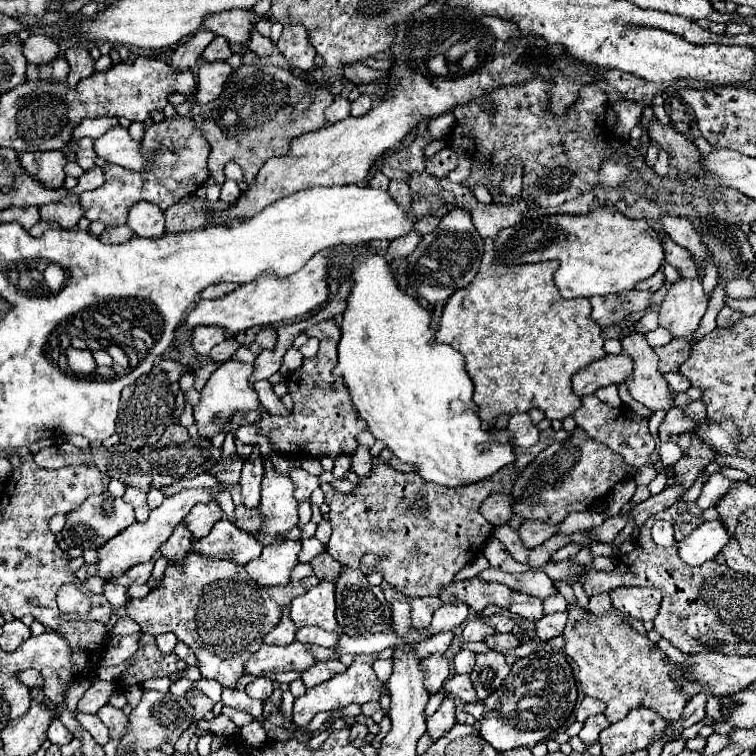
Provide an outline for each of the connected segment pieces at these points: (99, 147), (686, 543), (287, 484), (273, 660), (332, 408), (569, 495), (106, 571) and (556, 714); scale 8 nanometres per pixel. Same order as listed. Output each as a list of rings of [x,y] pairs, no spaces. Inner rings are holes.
[[[114,125],[100,139],[96,139],[94,149],[108,163],[114,163],[132,171],[144,171],[154,163],[154,157],[142,151],[142,143],[134,141],[128,129],[124,129],[122,125]]]
[[[714,519],[714,521],[702,523],[686,539],[682,539],[678,543],[678,553],[684,563],[696,567],[708,559],[714,559],[716,553],[728,545],[728,541],[730,541],[730,535],[724,529],[724,523],[720,519]]]
[[[270,459],[264,461],[266,473],[262,479],[260,513],[264,515],[264,527],[260,529],[262,545],[274,543],[276,537],[294,525],[298,525],[298,501],[294,499],[294,483],[288,475],[276,471]]]
[[[294,641],[284,647],[262,645],[260,651],[246,663],[246,673],[262,677],[266,673],[282,673],[282,671],[306,671],[316,663],[316,657],[310,651],[308,643]]]
[[[320,321],[318,325],[310,327],[306,331],[312,337],[320,339],[320,349],[312,359],[304,359],[302,367],[294,371],[286,383],[290,389],[290,397],[294,399],[294,411],[290,417],[284,419],[260,419],[258,427],[260,433],[268,433],[268,439],[272,441],[274,449],[280,453],[302,453],[310,457],[338,457],[338,455],[352,455],[354,443],[352,437],[352,427],[340,427],[340,393],[348,393],[342,379],[332,375],[332,369],[336,367],[336,345],[340,339],[340,329],[328,321]],[[344,437],[344,439],[342,439]],[[344,441],[344,443],[342,443]]]
[[[580,427],[572,435],[544,449],[516,479],[512,487],[514,513],[524,519],[540,519],[546,523],[562,523],[572,511],[586,511],[592,501],[606,497],[612,487],[624,479],[630,467],[621,455],[592,441]]]
[[[212,487],[212,489],[182,489],[180,493],[164,499],[164,503],[156,509],[150,511],[150,519],[140,523],[132,523],[128,529],[120,531],[116,537],[112,537],[110,541],[106,541],[100,549],[98,549],[98,555],[100,555],[100,561],[98,561],[98,575],[102,579],[108,579],[108,577],[116,577],[120,573],[126,573],[130,567],[138,565],[138,563],[146,563],[150,561],[150,557],[160,549],[160,545],[172,535],[172,529],[188,515],[188,511],[196,505],[196,503],[208,503],[212,501],[212,493],[220,491],[222,487]]]
[[[542,649],[528,657],[520,657],[506,675],[500,689],[486,701],[486,713],[480,721],[480,735],[498,751],[516,747],[534,747],[558,731],[576,705],[576,681],[564,653]]]

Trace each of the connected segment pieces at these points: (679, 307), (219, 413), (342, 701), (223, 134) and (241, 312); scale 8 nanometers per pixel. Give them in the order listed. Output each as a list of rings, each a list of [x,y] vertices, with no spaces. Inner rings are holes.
[[[678,279],[662,301],[660,325],[670,329],[674,337],[686,337],[698,329],[708,307],[700,279]]]
[[[226,361],[222,363],[208,379],[208,383],[202,389],[200,403],[194,407],[194,419],[200,429],[202,437],[214,437],[218,431],[224,429],[226,421],[236,413],[236,411],[252,411],[260,409],[260,401],[256,397],[256,391],[250,387],[248,379],[254,373],[254,365],[242,363],[242,361]]]
[[[358,655],[356,661],[342,675],[334,675],[330,681],[324,681],[320,685],[308,689],[302,697],[298,697],[294,701],[294,723],[298,727],[306,727],[318,711],[334,711],[334,709],[346,707],[350,703],[362,705],[368,701],[378,701],[382,683],[378,681],[376,673],[372,671],[374,661],[376,661],[376,655]]]
[[[240,65],[230,75],[230,79],[224,85],[224,93],[216,101],[206,105],[194,105],[192,109],[192,119],[196,127],[210,143],[210,157],[208,157],[210,175],[216,179],[218,185],[222,185],[226,180],[224,166],[234,157],[270,159],[270,157],[286,155],[292,139],[310,131],[318,131],[326,125],[324,111],[332,101],[334,97],[328,91],[314,93],[302,77],[296,77],[286,69],[278,69],[274,65],[266,65],[266,67]],[[306,93],[314,95],[312,107],[296,121],[290,121],[290,113],[294,105]]]
[[[314,255],[298,273],[294,273],[290,277],[276,277],[276,275],[266,273],[266,275],[254,279],[252,283],[238,287],[236,291],[228,293],[222,299],[202,299],[188,313],[186,325],[190,329],[202,327],[202,325],[214,325],[214,327],[222,327],[226,331],[238,333],[238,331],[244,331],[254,325],[272,325],[272,323],[292,321],[300,315],[314,311],[326,299],[328,299],[326,257]]]

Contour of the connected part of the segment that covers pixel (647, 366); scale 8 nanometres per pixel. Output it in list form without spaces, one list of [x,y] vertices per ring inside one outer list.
[[[630,333],[628,337],[622,337],[622,347],[634,359],[634,373],[626,381],[628,393],[652,411],[672,409],[674,391],[662,377],[658,355],[646,343],[646,337],[642,333]]]

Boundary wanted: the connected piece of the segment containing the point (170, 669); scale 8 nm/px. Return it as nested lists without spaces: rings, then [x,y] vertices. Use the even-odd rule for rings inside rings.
[[[142,635],[140,647],[132,657],[132,667],[124,671],[118,679],[122,687],[128,687],[132,683],[140,685],[146,679],[154,677],[170,677],[176,671],[184,671],[188,665],[176,655],[162,655],[160,649],[156,647],[156,641],[152,635]]]

